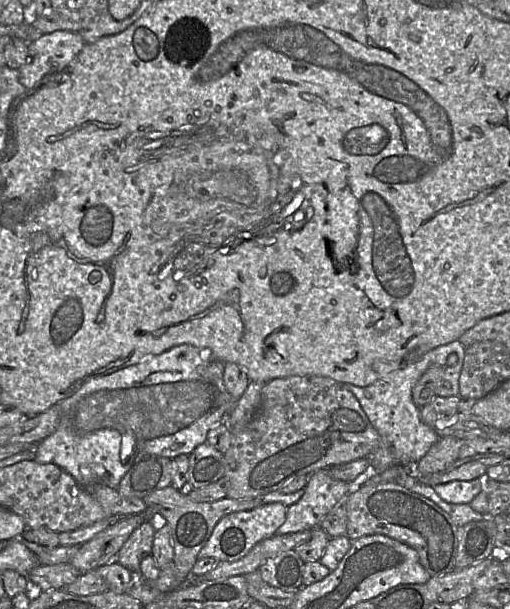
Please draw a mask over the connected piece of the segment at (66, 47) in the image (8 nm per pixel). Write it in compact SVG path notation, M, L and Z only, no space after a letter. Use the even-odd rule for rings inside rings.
M55 31L28 42L27 61L18 69L20 83L28 90L45 76L63 71L75 59L85 44L79 32L70 31Z

